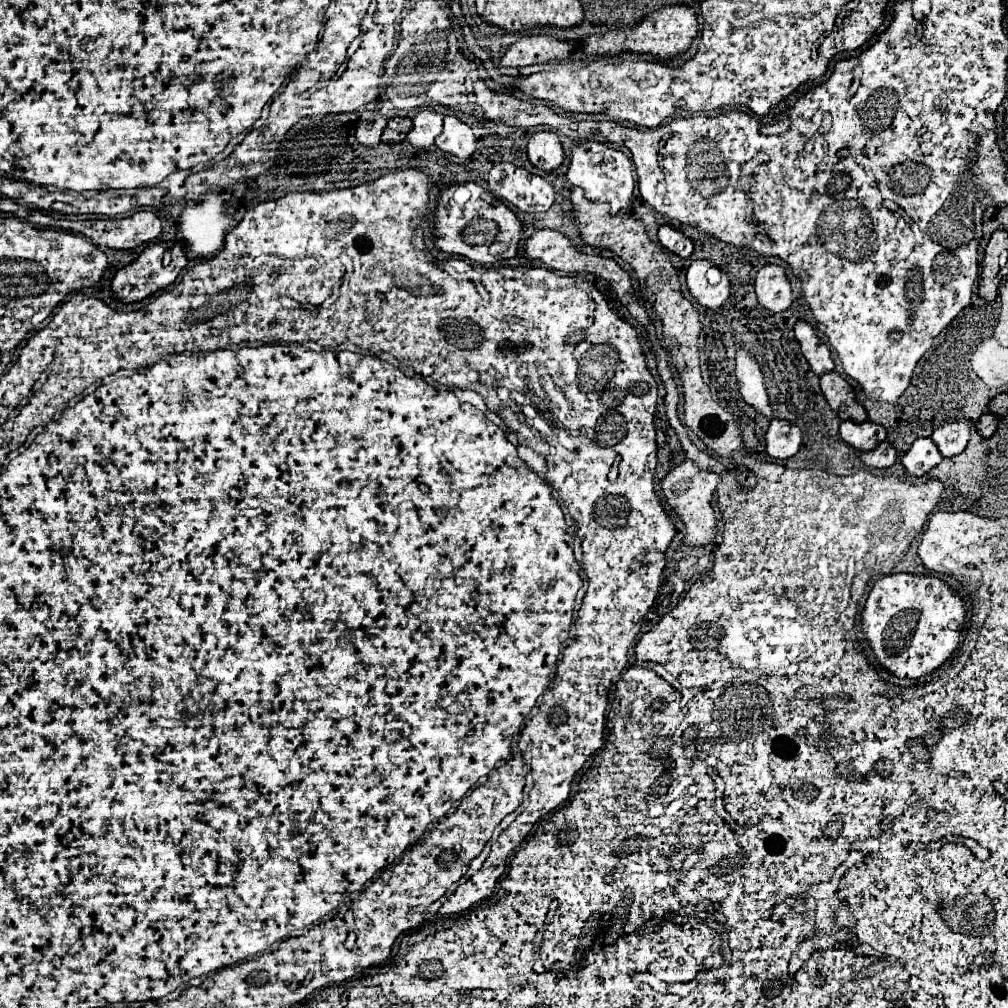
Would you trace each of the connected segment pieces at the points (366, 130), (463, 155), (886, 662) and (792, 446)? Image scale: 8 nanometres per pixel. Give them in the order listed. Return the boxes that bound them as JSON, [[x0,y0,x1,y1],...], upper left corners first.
[[357,117,387,147],[435,115,475,159],[863,573,967,679],[767,419,803,459]]

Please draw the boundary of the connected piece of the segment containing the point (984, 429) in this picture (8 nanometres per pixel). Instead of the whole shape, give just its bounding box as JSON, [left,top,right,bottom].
[977,413,999,437]

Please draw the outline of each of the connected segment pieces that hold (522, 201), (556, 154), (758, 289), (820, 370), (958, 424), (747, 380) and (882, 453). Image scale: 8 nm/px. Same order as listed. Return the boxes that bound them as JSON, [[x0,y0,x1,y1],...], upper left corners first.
[[487,163,553,213],[527,131,563,171],[755,263,793,311],[795,319,835,375],[931,419,971,457],[735,345,773,419],[859,441,897,469]]

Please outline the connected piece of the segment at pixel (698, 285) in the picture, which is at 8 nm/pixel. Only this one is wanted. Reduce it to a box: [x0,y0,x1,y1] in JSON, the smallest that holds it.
[687,259,729,309]

